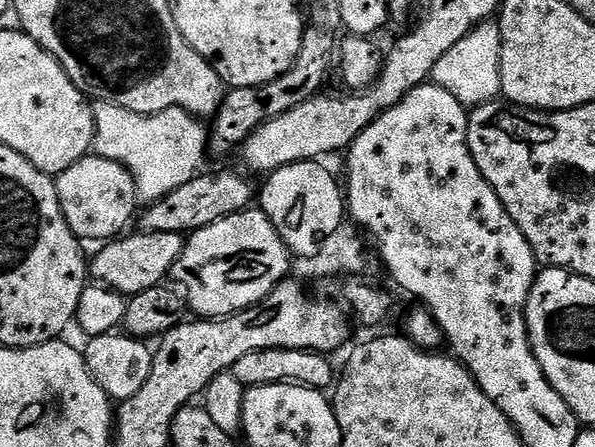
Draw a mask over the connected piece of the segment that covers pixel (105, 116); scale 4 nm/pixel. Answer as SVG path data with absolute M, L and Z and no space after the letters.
M97 102L92 112L96 122L95 154L118 161L132 174L137 200L157 203L166 193L178 189L178 185L186 185L186 181L201 174L210 131L181 107L157 115L139 115L113 103Z

